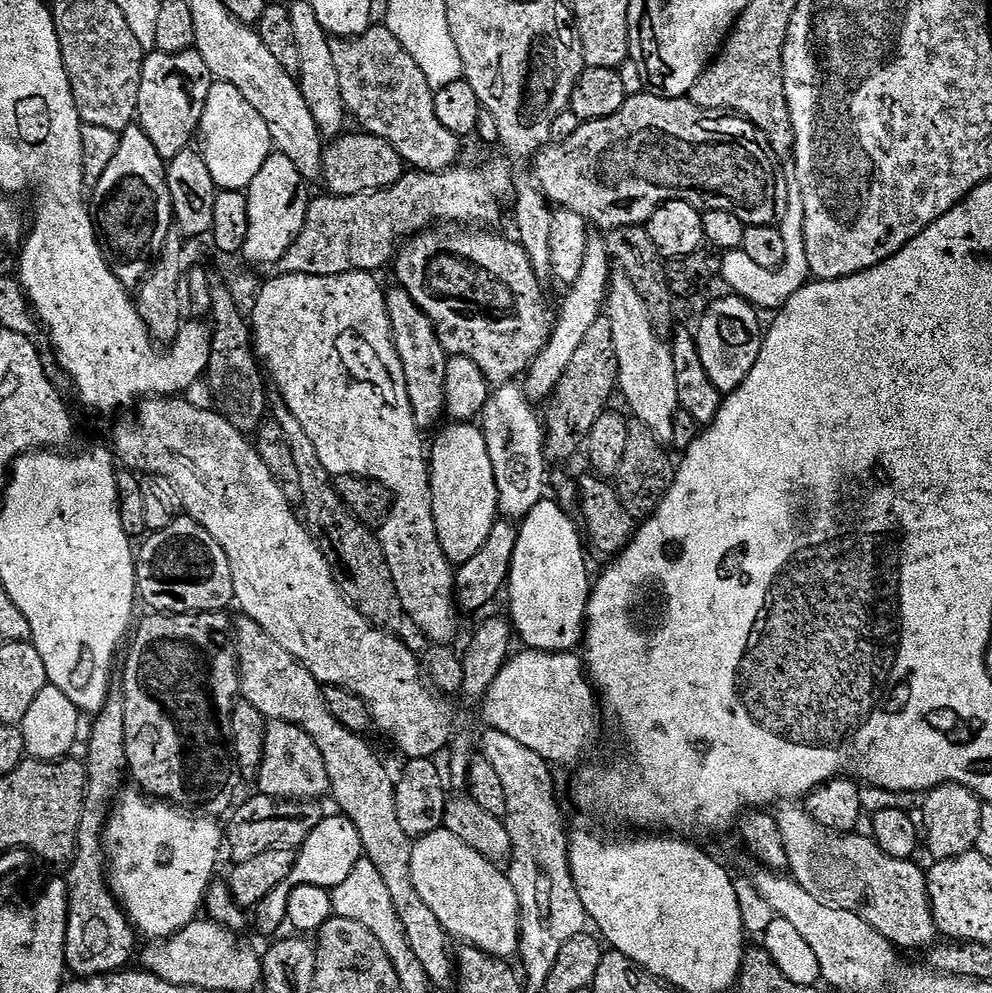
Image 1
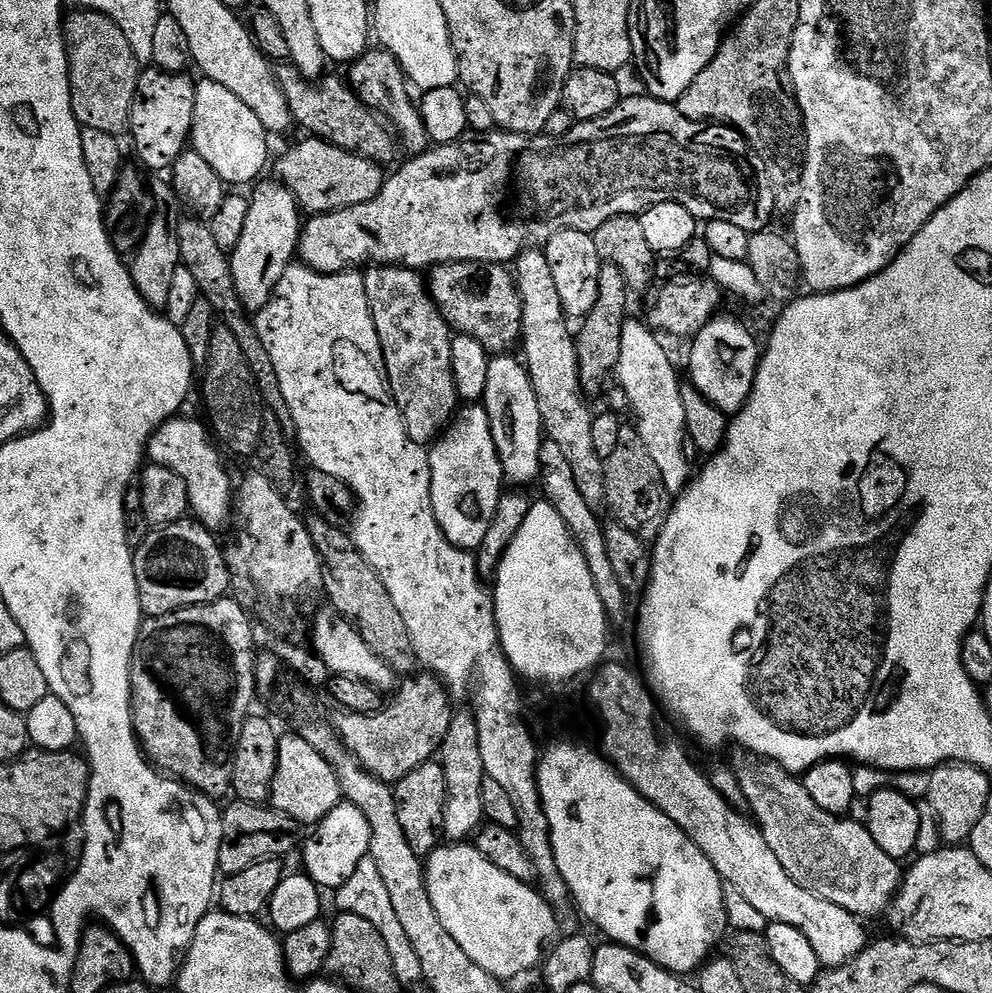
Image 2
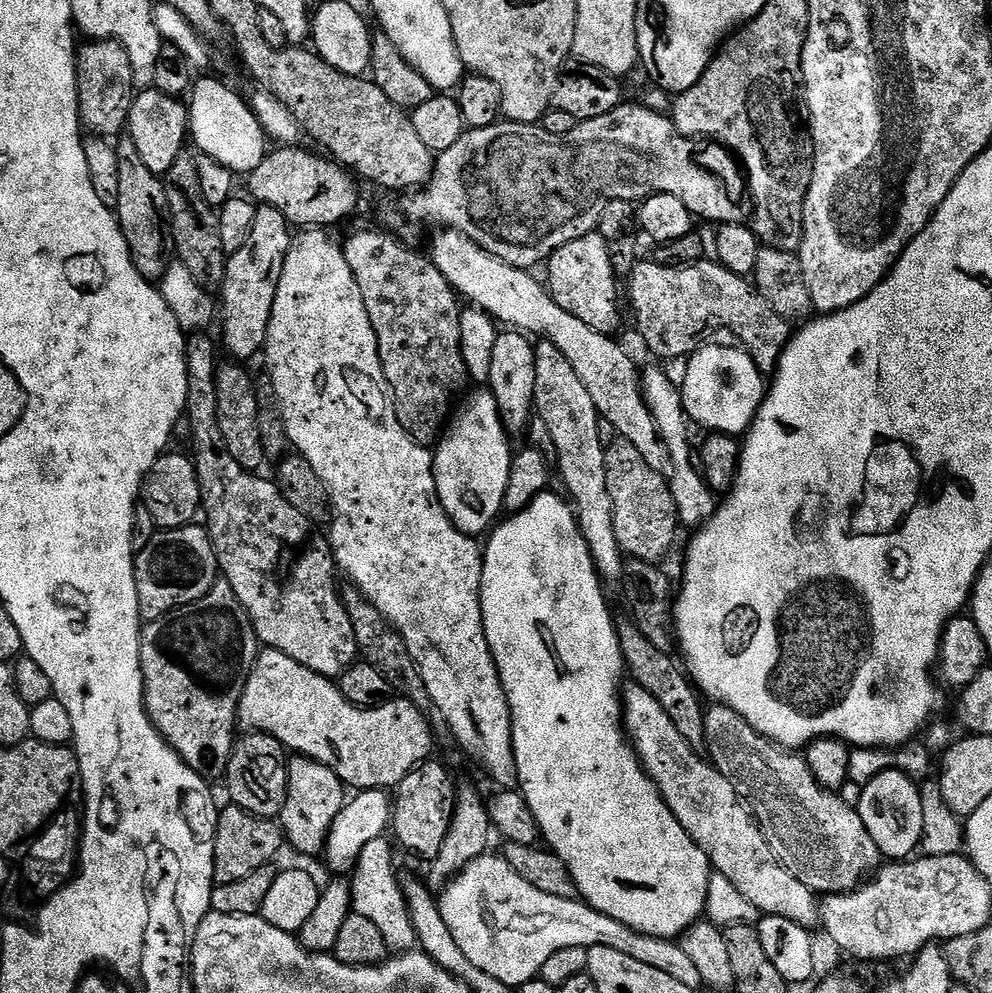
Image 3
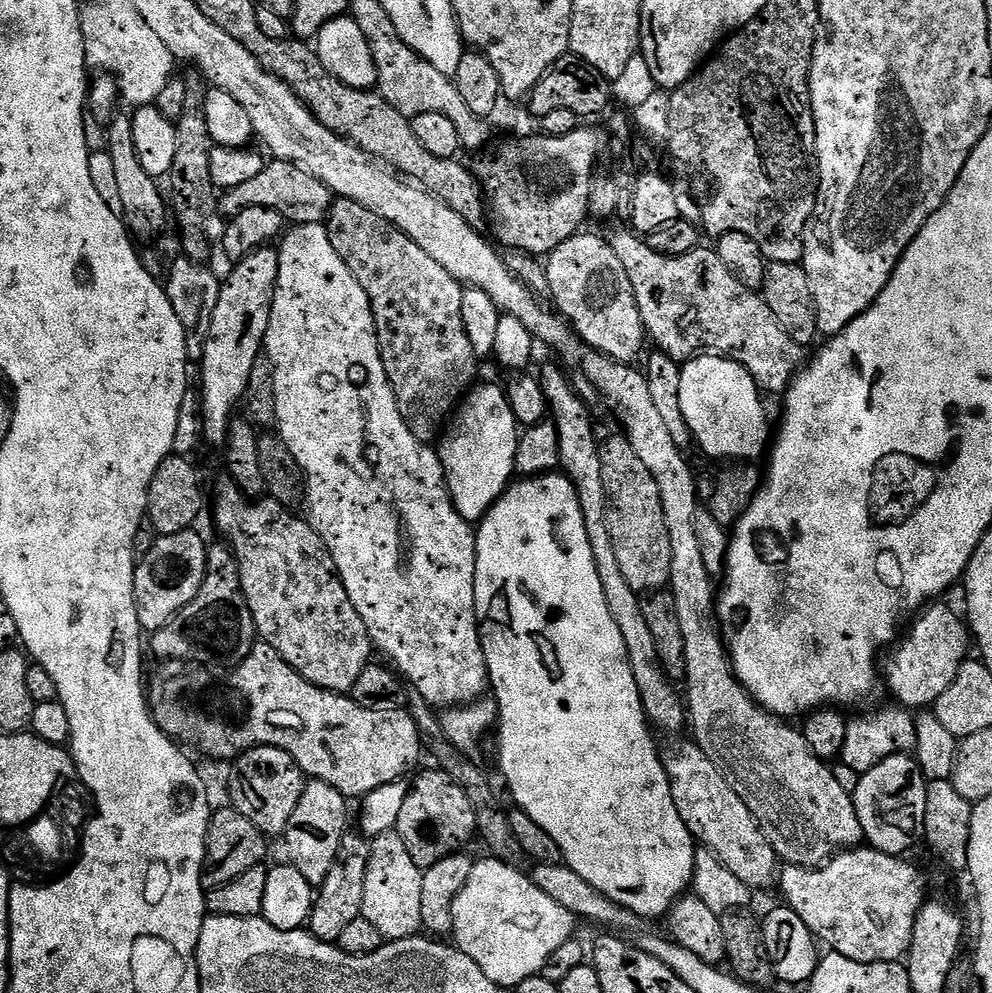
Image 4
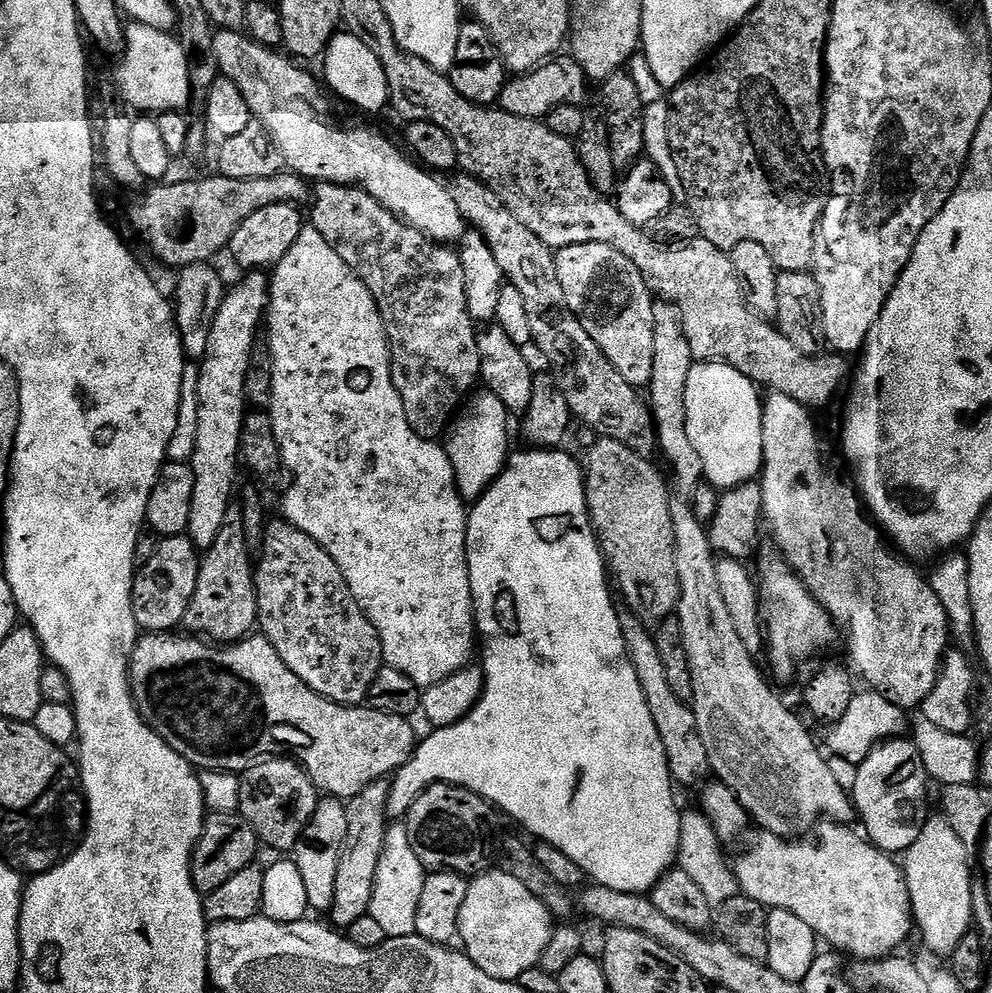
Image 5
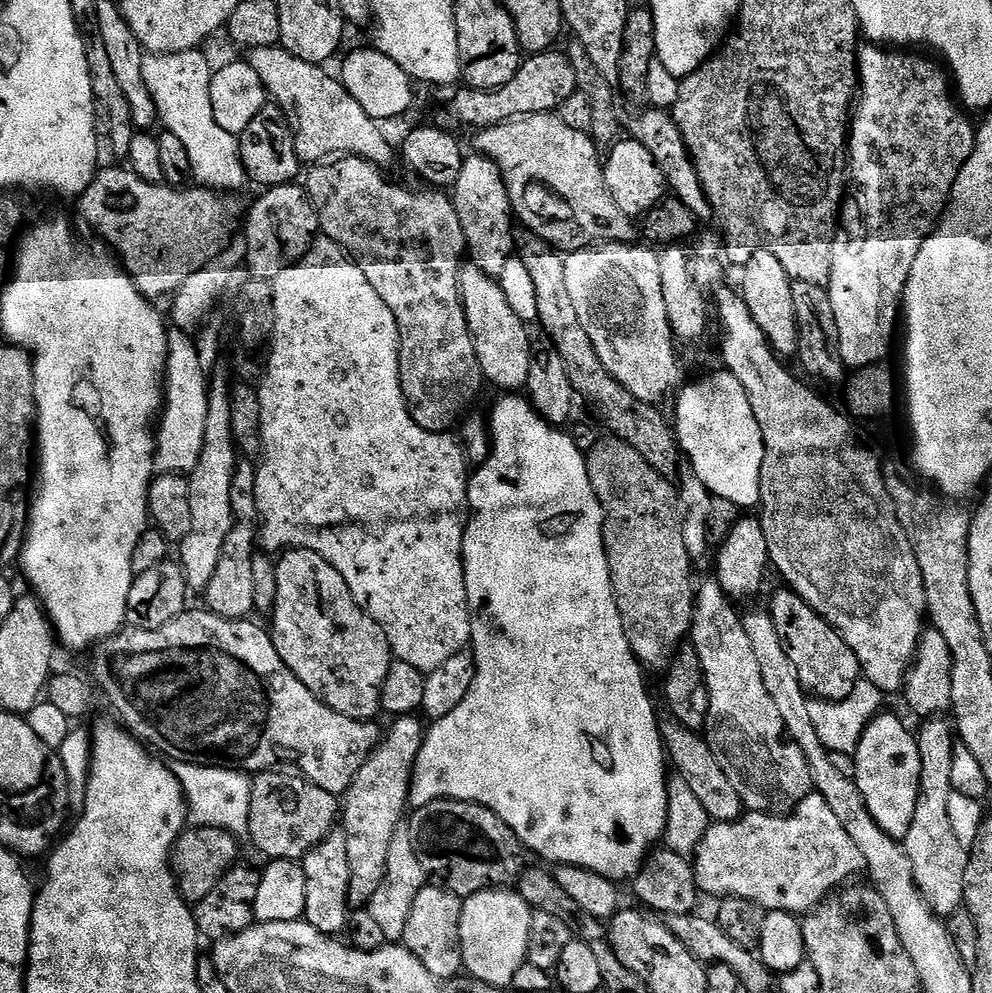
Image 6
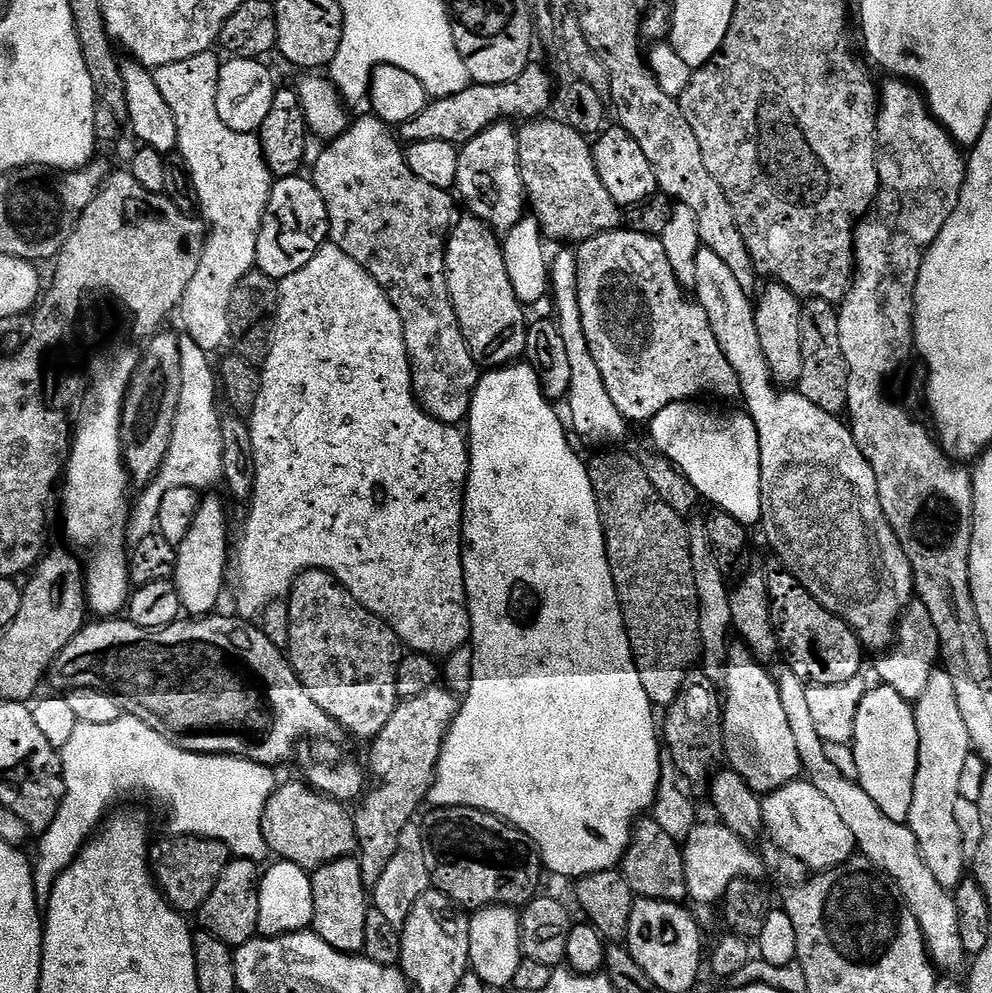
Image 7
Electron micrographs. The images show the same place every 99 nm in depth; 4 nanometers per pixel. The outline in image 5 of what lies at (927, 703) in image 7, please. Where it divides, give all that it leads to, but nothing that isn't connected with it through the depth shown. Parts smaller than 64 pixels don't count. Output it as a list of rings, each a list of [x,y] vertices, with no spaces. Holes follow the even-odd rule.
[[[943,815],[925,819],[919,825],[920,832],[911,837],[907,852],[902,856],[904,877],[912,903],[912,918],[915,931],[920,931],[920,940],[936,956],[951,957],[954,946],[969,935],[972,919],[972,868],[968,865],[970,849],[954,832]]]

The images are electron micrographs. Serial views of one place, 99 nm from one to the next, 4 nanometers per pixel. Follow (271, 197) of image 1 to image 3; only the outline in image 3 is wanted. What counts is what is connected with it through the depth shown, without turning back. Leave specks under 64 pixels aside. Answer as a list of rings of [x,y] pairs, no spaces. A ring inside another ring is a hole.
[[[257,207],[254,226],[250,230],[250,238],[246,238],[246,242],[239,248],[233,256],[227,257],[228,265],[226,266],[226,274],[224,275],[224,283],[222,285],[222,293],[224,292],[224,344],[222,340],[222,348],[229,352],[228,356],[235,358],[240,362],[247,362],[252,355],[259,353],[263,349],[266,338],[268,337],[268,327],[270,326],[270,314],[274,310],[274,294],[278,290],[278,278],[282,274],[282,266],[286,262],[286,254],[290,250],[294,239],[293,229],[290,227],[288,220],[282,214],[278,214],[278,210],[273,208]]]

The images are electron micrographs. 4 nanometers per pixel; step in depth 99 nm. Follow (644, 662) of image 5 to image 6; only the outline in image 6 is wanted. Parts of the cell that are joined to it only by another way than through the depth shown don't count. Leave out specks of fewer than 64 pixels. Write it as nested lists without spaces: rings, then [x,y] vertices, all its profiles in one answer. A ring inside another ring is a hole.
[[[671,718],[665,719],[660,724],[660,737],[664,739],[664,750],[667,759],[674,767],[675,775],[686,778],[694,795],[702,802],[702,806],[706,809],[709,821],[725,824],[731,820],[739,820],[745,811],[742,798],[738,798],[738,794],[734,790],[734,786],[730,786],[730,778],[726,778],[722,766],[718,766],[718,758],[714,758],[714,754],[710,754],[710,746],[704,741],[703,735],[697,734],[693,729],[682,726],[676,720]]]

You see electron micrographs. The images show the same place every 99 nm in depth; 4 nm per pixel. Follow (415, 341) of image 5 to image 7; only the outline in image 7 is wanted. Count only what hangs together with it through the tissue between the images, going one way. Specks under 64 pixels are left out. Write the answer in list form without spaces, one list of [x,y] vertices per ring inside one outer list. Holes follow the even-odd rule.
[[[375,114],[367,115],[362,117],[361,120],[353,119],[342,135],[337,136],[327,146],[321,147],[319,158],[311,165],[310,179],[312,184],[318,190],[318,194],[322,194],[322,202],[326,202],[328,240],[336,244],[338,250],[350,254],[350,258],[354,258],[354,262],[361,264],[376,279],[378,286],[382,286],[382,290],[390,298],[394,310],[398,310],[398,314],[404,323],[406,350],[408,351],[408,361],[412,367],[412,392],[416,395],[416,401],[419,402],[420,407],[438,422],[460,426],[468,419],[468,411],[472,405],[472,391],[476,389],[476,383],[480,381],[482,369],[479,364],[474,362],[474,358],[466,346],[464,335],[458,326],[458,314],[454,314],[454,302],[450,298],[450,290],[446,282],[444,245],[448,243],[448,233],[451,232],[454,223],[454,215],[452,216],[453,193],[449,190],[438,190],[438,186],[430,186],[430,182],[422,182],[422,178],[418,178],[418,174],[414,174],[414,170],[410,170],[408,157],[397,133],[387,122],[379,120]]]

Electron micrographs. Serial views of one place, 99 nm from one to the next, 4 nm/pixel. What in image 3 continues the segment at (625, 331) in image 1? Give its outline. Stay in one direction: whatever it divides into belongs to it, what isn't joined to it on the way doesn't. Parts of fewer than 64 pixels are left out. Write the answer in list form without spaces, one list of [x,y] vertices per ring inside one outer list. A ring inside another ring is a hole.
[[[644,368],[642,372],[642,387],[644,401],[648,403],[650,414],[654,414],[654,422],[658,426],[660,441],[668,451],[670,475],[667,477],[668,489],[672,491],[676,518],[681,525],[696,530],[707,521],[708,517],[718,507],[717,497],[714,495],[703,475],[690,466],[690,450],[693,445],[688,441],[690,421],[684,410],[684,401],[680,399],[680,388],[672,385],[672,380],[660,368]]]

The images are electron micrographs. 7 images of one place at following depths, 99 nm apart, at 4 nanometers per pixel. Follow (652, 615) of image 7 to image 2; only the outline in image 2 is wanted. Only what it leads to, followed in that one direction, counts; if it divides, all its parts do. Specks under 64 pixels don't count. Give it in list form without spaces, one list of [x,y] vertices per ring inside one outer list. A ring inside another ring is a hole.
[[[621,427],[618,446],[614,446],[614,454],[605,459],[604,477],[606,504],[616,515],[613,516],[615,523],[626,526],[626,530],[642,538],[655,538],[668,521],[670,494],[666,482],[662,482],[662,474],[658,474],[658,466],[654,466],[654,458],[650,458],[650,450],[646,450],[635,427]]]

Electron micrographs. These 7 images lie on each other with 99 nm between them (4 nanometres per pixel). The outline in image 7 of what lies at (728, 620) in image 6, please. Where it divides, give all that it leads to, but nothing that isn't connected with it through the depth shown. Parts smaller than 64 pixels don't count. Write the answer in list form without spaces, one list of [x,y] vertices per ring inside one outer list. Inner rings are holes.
[[[736,642],[728,649],[728,665],[724,667],[722,681],[722,711],[724,713],[724,754],[727,767],[737,772],[758,794],[767,794],[787,784],[801,779],[802,769],[798,758],[798,745],[794,743],[794,733],[790,730],[790,721],[782,707],[782,698],[778,694],[775,675],[764,670],[765,665],[757,660],[743,643]]]

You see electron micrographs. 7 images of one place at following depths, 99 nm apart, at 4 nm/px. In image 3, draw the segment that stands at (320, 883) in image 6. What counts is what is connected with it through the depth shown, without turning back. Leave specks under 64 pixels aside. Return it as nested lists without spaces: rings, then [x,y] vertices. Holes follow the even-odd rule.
[[[293,755],[288,762],[288,793],[278,817],[285,841],[304,856],[316,856],[328,847],[328,835],[346,803],[346,786],[332,768],[314,762],[309,756]]]

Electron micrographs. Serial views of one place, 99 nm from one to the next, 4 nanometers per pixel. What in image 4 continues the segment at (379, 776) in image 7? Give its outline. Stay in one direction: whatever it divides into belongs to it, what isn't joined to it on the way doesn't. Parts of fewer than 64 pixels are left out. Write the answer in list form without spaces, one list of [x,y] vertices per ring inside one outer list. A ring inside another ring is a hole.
[[[356,830],[344,833],[342,846],[338,846],[338,858],[326,874],[326,882],[318,886],[312,902],[312,913],[308,915],[307,931],[327,944],[336,944],[342,938],[342,930],[362,916],[362,897],[366,891],[366,866],[370,866],[369,837]]]

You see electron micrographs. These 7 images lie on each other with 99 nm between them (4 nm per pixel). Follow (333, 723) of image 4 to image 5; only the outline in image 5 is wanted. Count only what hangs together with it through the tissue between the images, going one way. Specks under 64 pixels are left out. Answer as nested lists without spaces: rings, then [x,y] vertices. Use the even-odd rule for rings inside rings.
[[[144,634],[137,639],[128,663],[128,684],[132,688],[132,701],[135,702],[136,709],[140,711],[140,717],[162,738],[162,742],[166,742],[166,746],[182,754],[182,758],[186,758],[186,762],[190,762],[197,770],[242,774],[258,760],[272,758],[277,754],[287,754],[307,772],[312,785],[325,797],[347,802],[358,794],[362,794],[366,786],[391,777],[415,753],[418,735],[416,736],[415,730],[408,725],[411,723],[405,717],[379,712],[367,706],[349,706],[330,702],[325,696],[320,696],[314,690],[310,690],[310,686],[306,686],[306,682],[302,682],[302,678],[298,678],[298,674],[294,674],[294,670],[290,670],[290,666],[286,666],[282,658],[278,658],[274,646],[270,646],[270,642],[262,634],[249,635],[227,646],[217,646],[215,643],[191,634],[176,635],[180,634]]]

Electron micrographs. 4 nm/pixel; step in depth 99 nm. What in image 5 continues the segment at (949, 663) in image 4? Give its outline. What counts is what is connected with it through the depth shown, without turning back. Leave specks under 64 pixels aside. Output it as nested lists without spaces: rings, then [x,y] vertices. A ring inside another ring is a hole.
[[[773,391],[763,397],[762,403],[764,467],[758,482],[762,486],[764,520],[767,527],[772,527],[775,547],[812,591],[812,597],[832,616],[837,629],[848,635],[855,675],[859,679],[861,676],[871,691],[894,702],[894,706],[919,709],[930,690],[934,690],[940,664],[950,648],[948,615],[942,602],[938,602],[938,594],[934,594],[925,577],[920,577],[911,559],[890,547],[885,533],[870,519],[857,485],[832,465],[832,456],[816,433],[816,420],[812,417],[815,415],[794,402],[794,398]]]

